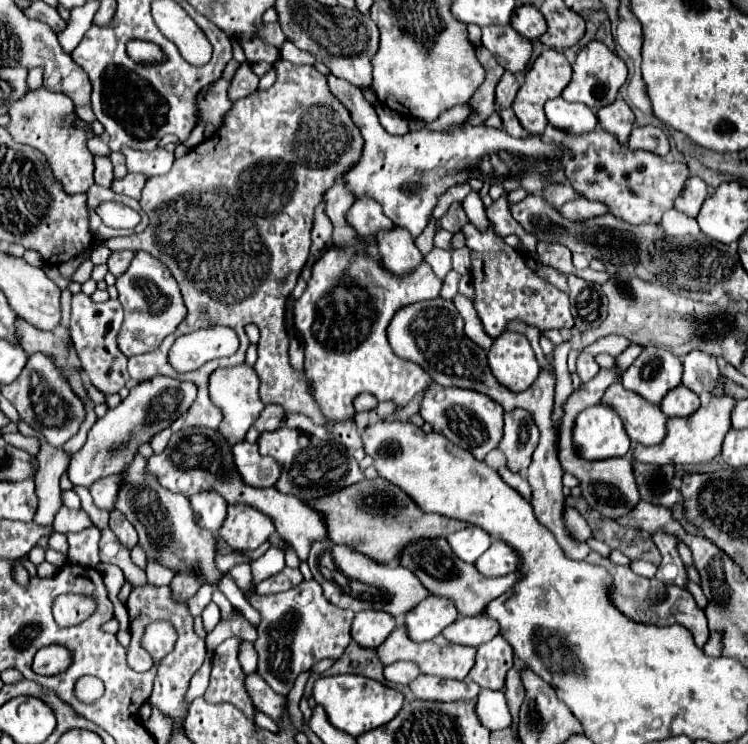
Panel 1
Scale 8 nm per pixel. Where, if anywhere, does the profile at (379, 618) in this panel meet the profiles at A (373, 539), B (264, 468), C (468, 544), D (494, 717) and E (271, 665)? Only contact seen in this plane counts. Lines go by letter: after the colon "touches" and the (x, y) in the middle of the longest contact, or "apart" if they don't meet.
A: apart
B: apart
C: apart
D: apart
E: touches (351, 627)

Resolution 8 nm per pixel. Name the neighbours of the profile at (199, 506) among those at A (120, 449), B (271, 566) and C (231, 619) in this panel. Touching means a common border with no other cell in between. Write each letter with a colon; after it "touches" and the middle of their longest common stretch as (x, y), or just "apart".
A: apart
B: apart
C: apart

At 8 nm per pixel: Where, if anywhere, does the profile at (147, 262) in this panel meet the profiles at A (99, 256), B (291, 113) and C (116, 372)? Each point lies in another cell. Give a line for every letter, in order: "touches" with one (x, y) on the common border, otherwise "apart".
A: apart
B: touches (181, 298)
C: touches (120, 329)

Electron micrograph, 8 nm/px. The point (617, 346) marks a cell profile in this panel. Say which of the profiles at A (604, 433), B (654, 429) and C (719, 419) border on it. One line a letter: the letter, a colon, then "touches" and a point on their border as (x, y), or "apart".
A: apart
B: apart
C: apart

